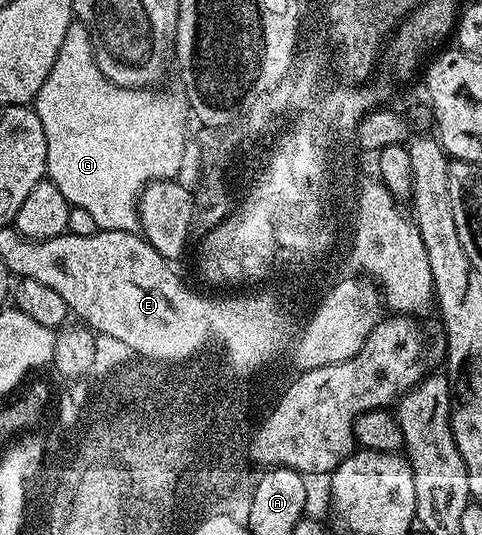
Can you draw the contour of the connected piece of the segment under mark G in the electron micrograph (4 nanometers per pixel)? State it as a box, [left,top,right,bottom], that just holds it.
[34,21,190,231]

